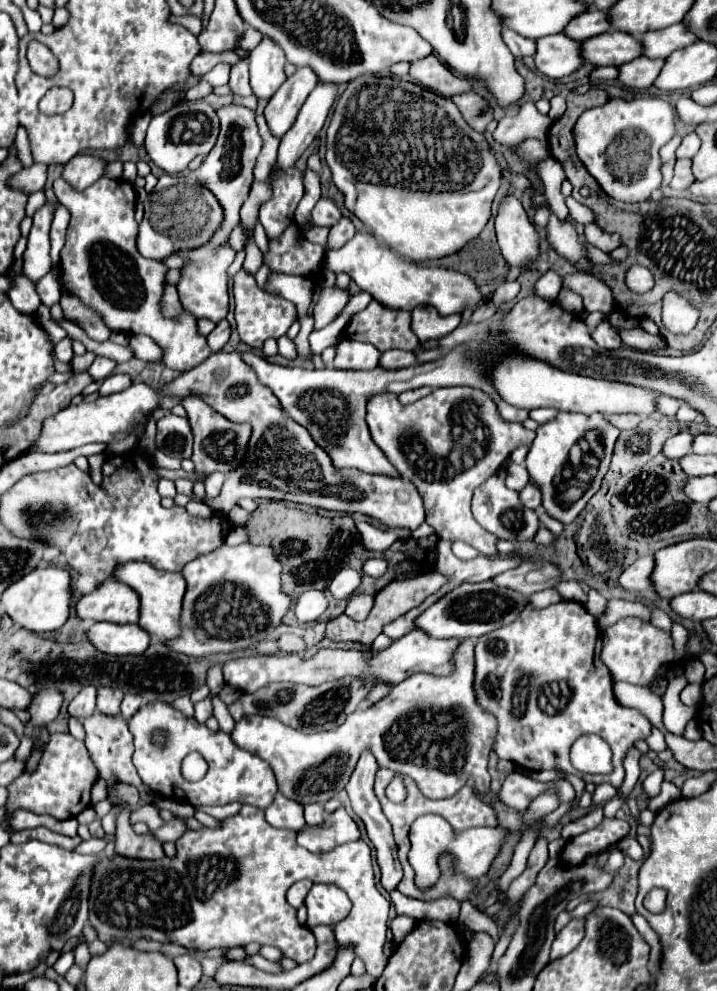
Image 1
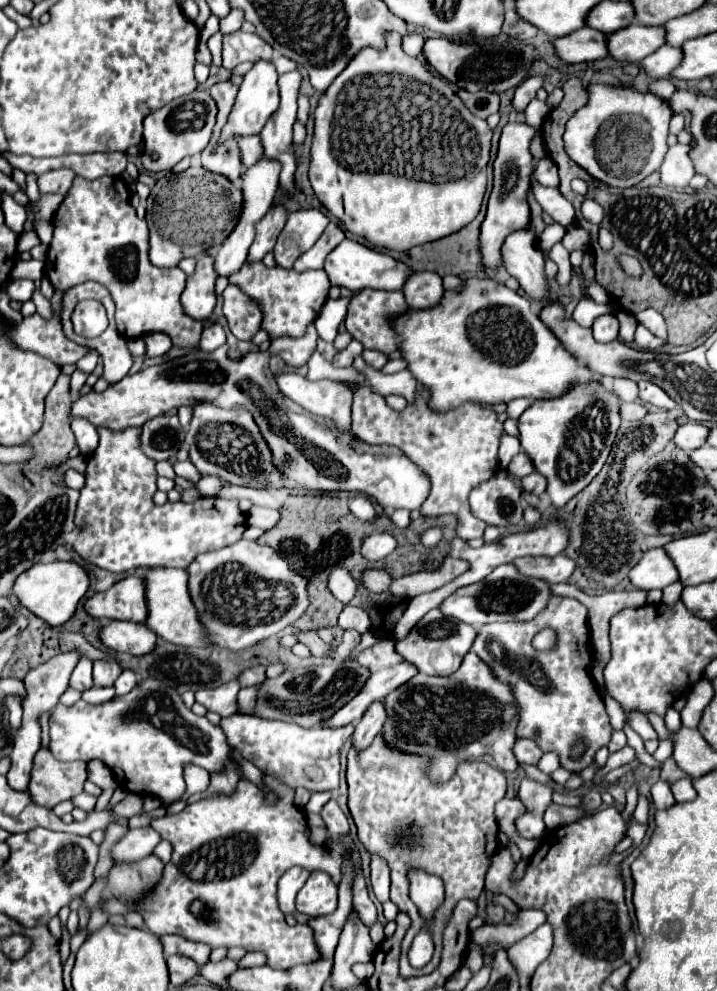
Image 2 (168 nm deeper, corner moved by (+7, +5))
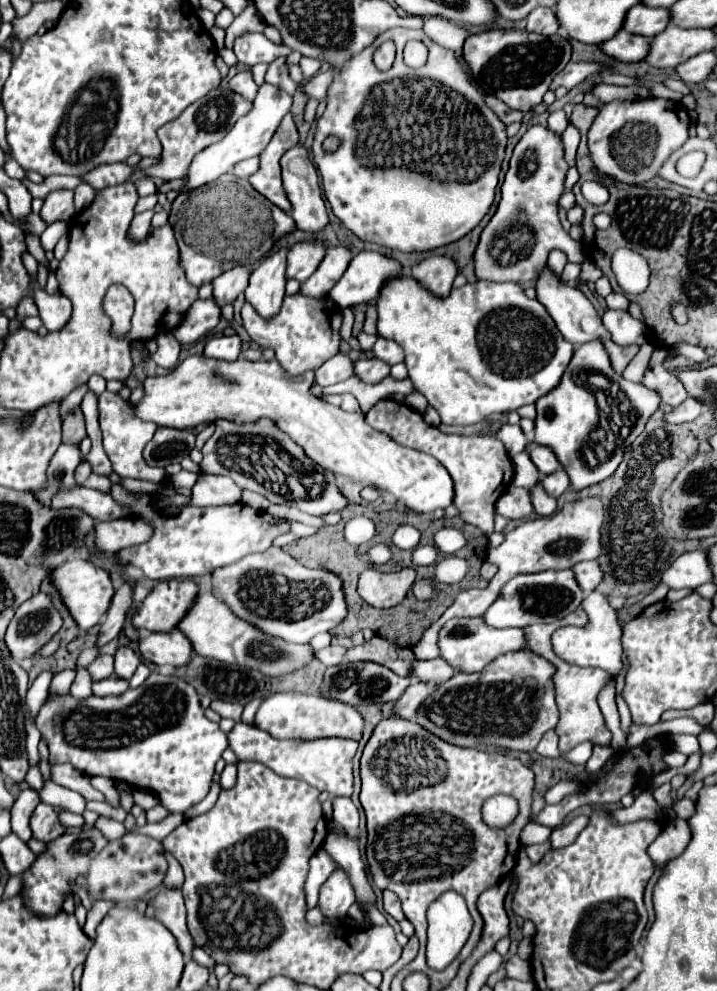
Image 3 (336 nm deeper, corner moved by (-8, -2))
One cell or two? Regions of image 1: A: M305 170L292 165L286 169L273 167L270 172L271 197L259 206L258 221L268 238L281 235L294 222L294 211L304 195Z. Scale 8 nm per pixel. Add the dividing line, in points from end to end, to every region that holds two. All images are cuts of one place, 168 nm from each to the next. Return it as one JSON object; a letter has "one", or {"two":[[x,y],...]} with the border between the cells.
{"A":"one"}

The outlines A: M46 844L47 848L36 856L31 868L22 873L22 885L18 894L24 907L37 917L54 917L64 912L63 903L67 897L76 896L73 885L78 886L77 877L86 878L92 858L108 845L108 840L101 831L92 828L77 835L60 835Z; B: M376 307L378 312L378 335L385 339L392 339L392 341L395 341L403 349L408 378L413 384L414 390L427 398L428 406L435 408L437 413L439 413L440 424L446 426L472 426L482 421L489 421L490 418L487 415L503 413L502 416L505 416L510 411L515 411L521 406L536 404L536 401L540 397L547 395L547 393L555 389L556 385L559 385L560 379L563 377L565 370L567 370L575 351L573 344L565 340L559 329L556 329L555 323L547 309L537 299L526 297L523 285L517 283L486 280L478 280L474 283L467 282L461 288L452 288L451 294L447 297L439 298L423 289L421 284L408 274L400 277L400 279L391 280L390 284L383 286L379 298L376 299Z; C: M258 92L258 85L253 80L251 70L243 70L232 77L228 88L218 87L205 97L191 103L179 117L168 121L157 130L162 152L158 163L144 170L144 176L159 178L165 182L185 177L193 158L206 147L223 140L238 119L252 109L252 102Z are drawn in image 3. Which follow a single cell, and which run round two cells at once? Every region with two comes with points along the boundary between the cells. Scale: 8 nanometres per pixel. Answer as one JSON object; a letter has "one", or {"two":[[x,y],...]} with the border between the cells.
{"A":"one","B":"one","C":{"two":[[228,87],[239,94],[251,102]]}}

